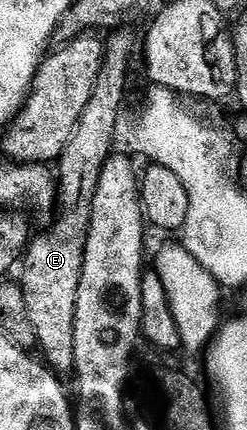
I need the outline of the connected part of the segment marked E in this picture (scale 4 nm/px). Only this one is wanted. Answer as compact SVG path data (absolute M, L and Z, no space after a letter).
M129 27L115 29L104 38L103 67L99 67L95 91L91 91L91 100L83 111L83 119L79 119L60 161L55 165L57 222L50 233L41 233L38 237L36 234L30 240L20 266L19 284L27 303L31 327L35 327L40 356L44 364L58 375L73 373L75 303L79 299L89 216L93 210L95 191L99 187L99 175L103 175L107 159L115 153L113 144L117 141L117 124L121 121L125 88L129 85L129 60L133 57L133 48L139 45L139 37L137 39L131 30Z

